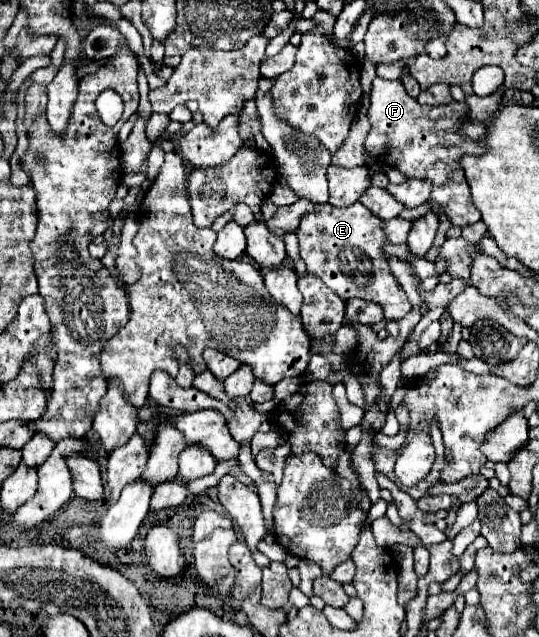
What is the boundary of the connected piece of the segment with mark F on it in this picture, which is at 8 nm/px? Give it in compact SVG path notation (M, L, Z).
M375 78L371 88L371 106L367 118L371 130L365 138L365 150L391 168L397 168L409 178L427 178L433 182L429 204L439 204L451 218L453 226L469 226L481 220L479 210L471 202L469 186L459 160L467 156L481 156L487 152L481 140L471 140L461 132L469 108L465 102L451 102L445 106L421 106L411 98L401 80Z

